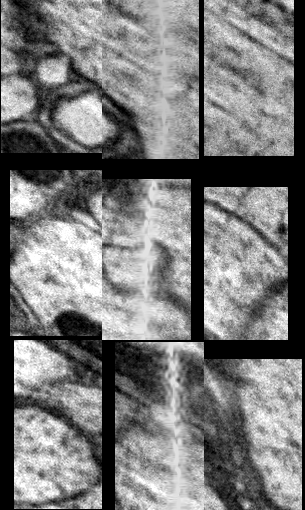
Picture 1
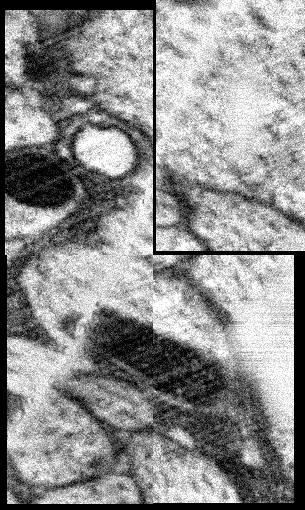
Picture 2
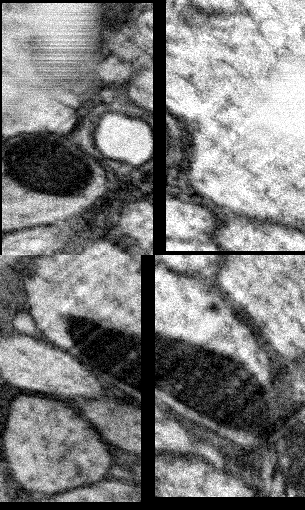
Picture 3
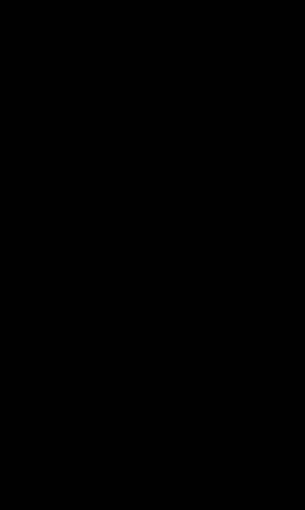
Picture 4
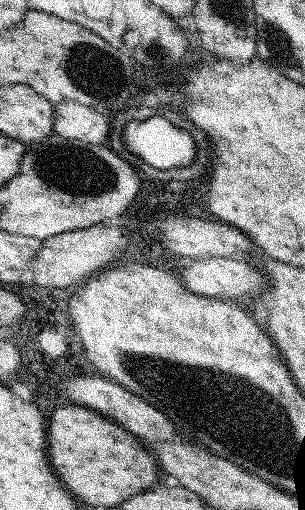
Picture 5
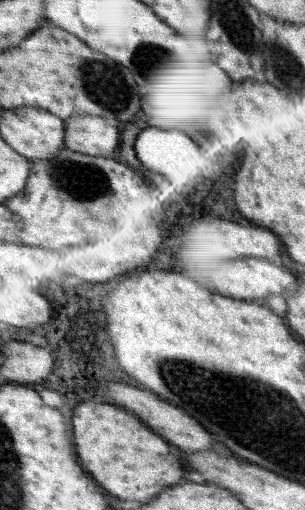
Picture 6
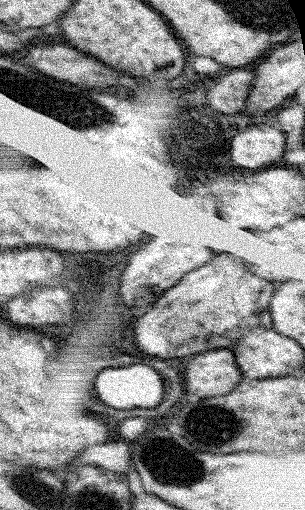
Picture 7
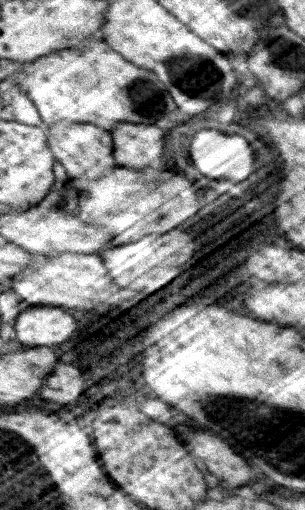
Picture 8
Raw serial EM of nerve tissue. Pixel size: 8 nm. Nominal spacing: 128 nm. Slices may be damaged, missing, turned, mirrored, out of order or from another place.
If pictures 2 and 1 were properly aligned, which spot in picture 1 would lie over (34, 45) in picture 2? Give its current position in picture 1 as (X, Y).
(34, 18)

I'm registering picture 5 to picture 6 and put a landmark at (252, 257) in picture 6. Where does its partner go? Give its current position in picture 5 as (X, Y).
(244, 263)

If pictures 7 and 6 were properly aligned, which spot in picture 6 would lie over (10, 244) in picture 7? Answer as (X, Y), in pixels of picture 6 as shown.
(278, 316)

